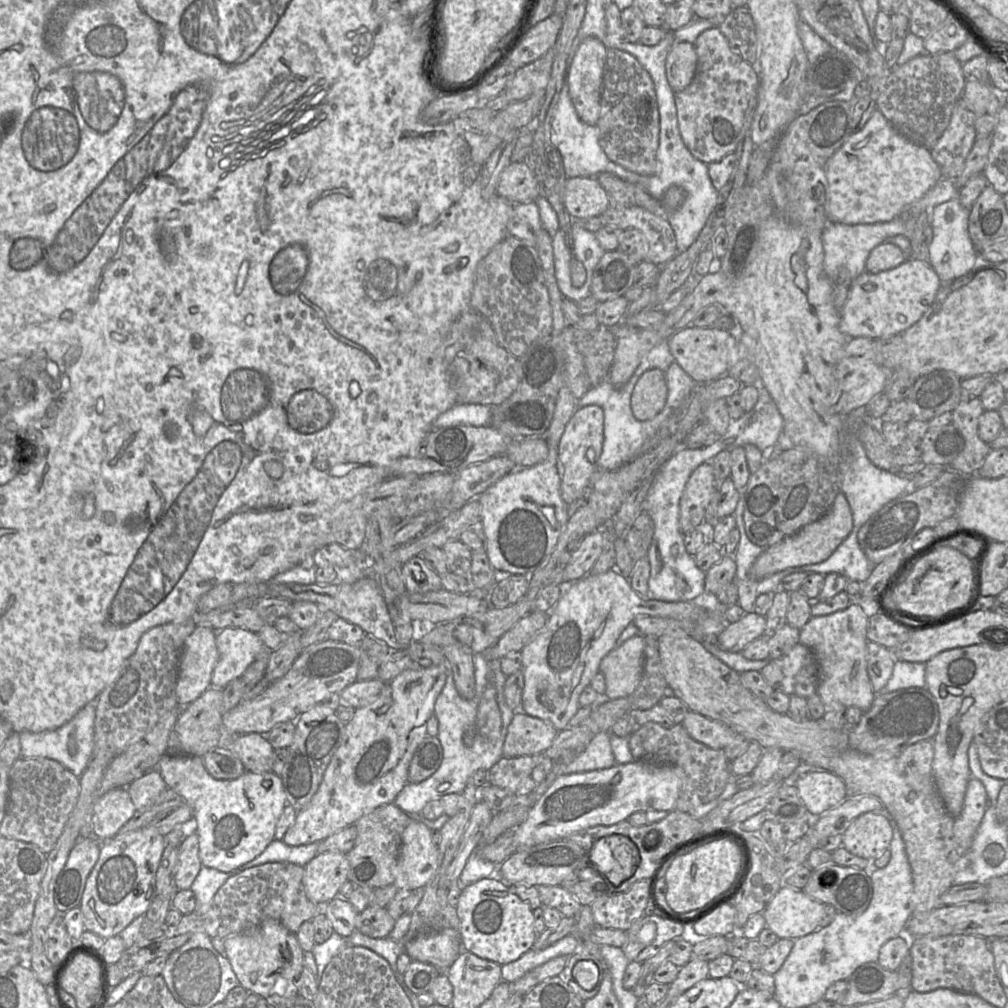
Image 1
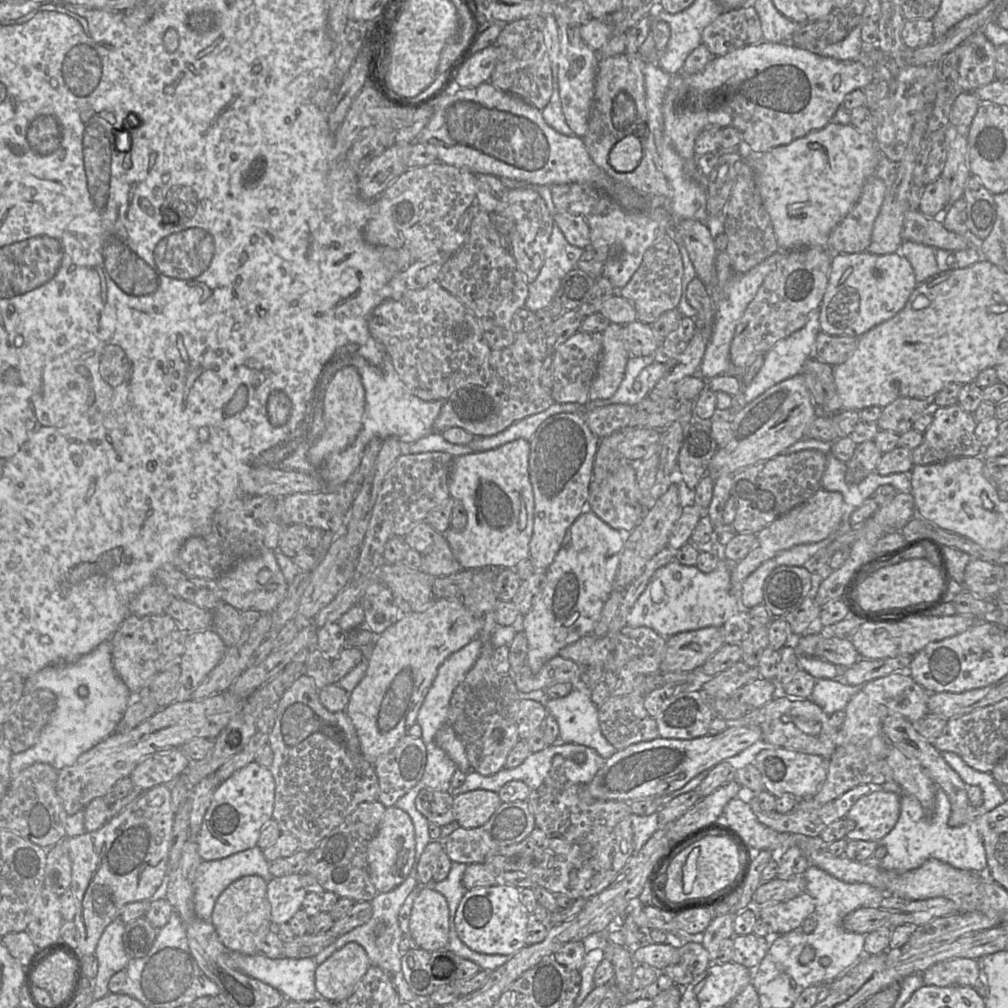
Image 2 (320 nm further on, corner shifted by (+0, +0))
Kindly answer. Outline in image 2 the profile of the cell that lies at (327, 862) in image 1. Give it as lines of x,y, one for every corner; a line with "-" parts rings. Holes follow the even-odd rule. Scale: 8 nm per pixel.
299,874
273,878
269,881
267,898
271,905
273,925
288,923
291,917
302,908
306,894

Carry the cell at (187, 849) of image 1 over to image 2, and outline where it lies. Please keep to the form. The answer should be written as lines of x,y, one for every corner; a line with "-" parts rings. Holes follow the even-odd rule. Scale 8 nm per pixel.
212,774
200,781
191,791
191,811
189,820
189,839
196,840
204,816
212,802
214,793
220,785
219,779

